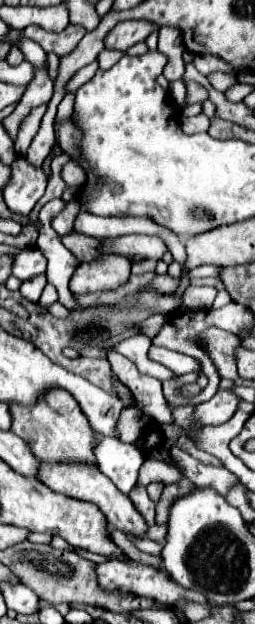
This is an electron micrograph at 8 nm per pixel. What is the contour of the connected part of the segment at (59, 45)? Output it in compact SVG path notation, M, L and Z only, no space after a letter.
M69 23L61 33L55 31L45 31L39 25L29 25L23 29L23 35L35 43L39 43L45 51L53 51L59 57L73 51L79 39L85 35L85 27L79 27L75 23Z

